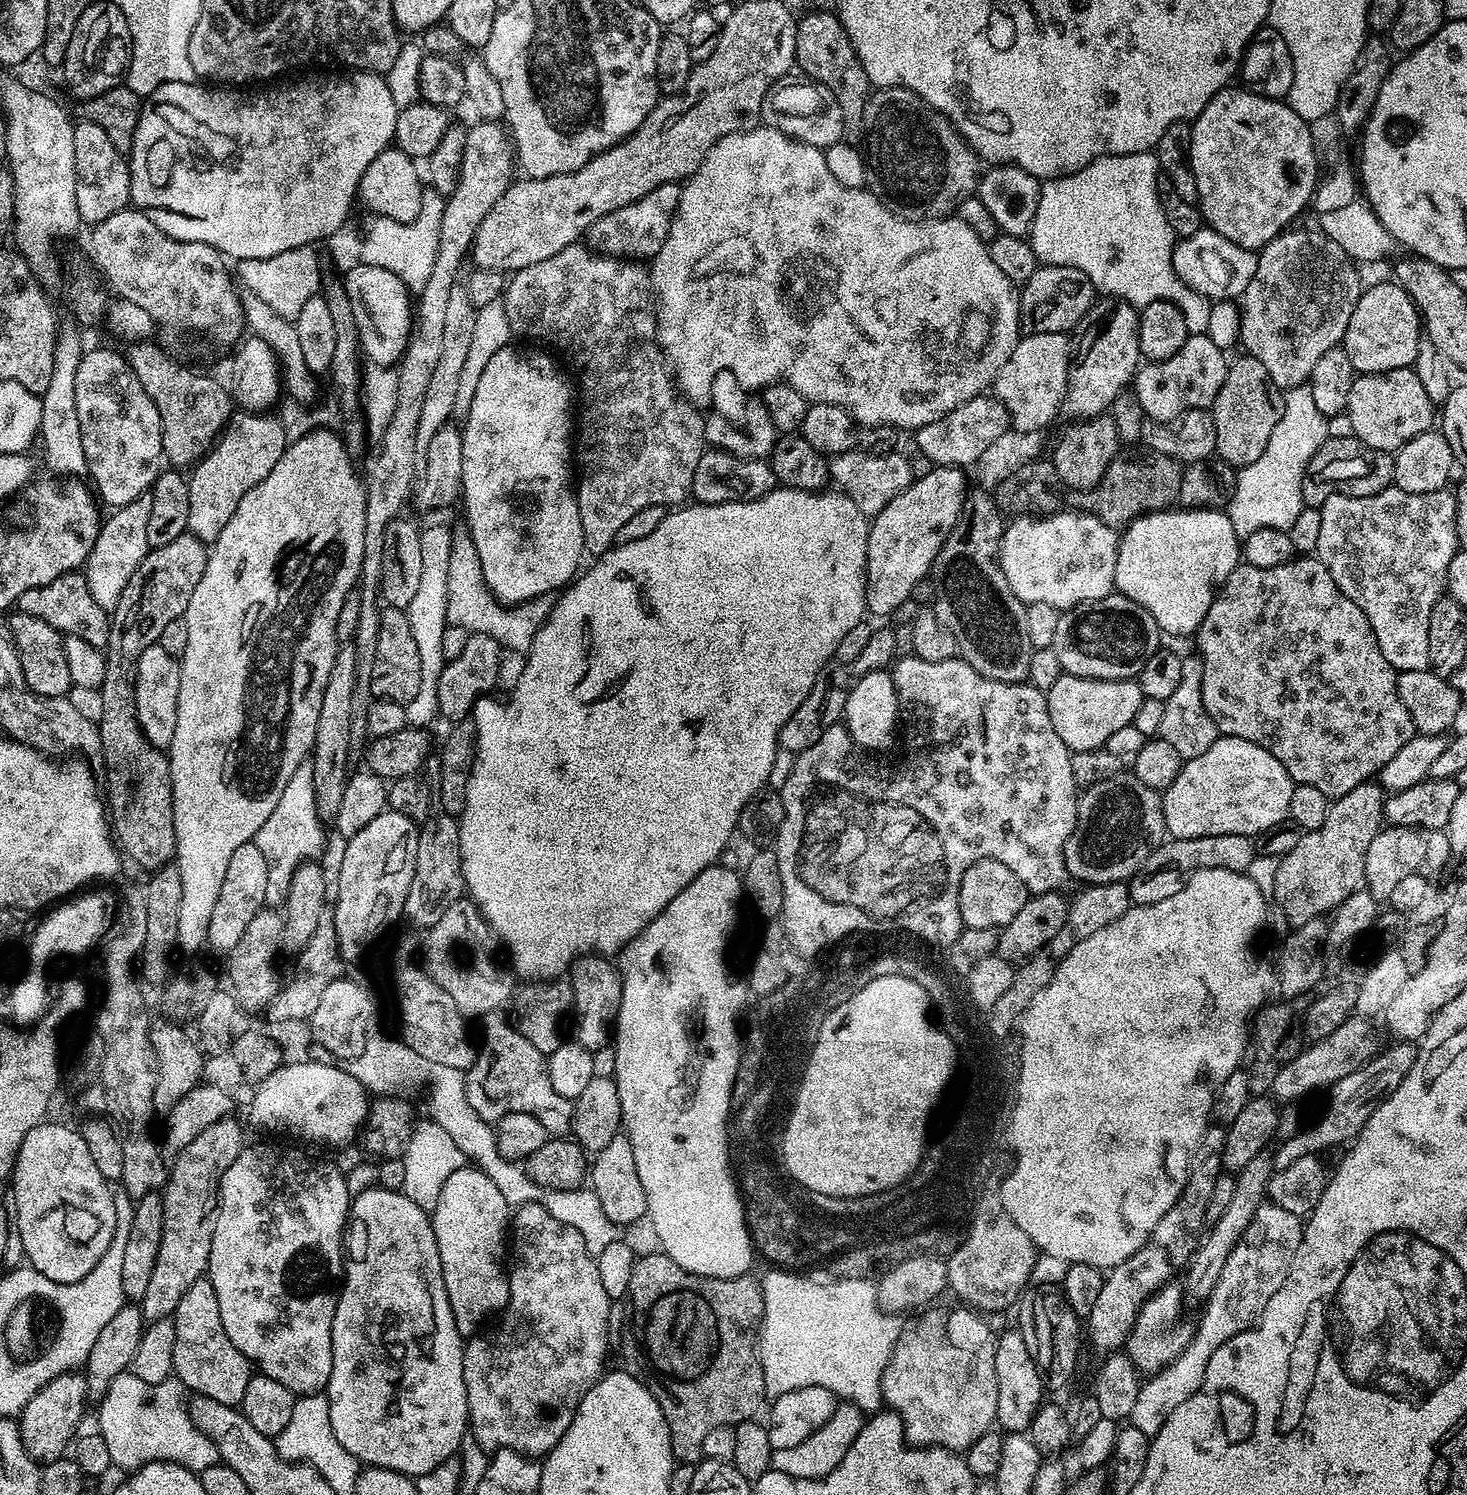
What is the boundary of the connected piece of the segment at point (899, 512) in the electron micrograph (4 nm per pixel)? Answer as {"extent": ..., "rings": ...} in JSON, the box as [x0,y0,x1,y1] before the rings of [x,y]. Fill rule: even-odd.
{"extent":[866,466,970,617],"rings":[[[936,466],[921,480],[913,479],[911,486],[902,490],[886,510],[871,517],[868,529],[868,599],[866,608],[872,616],[891,617],[903,603],[906,603],[916,583],[925,579],[932,571],[938,550],[958,522],[960,511],[964,509],[964,499],[968,497],[970,485],[964,477],[965,469],[960,466]]]}

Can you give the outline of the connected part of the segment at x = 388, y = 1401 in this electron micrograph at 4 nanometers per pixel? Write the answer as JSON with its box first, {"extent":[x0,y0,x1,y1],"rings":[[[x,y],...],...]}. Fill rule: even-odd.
{"extent":[326,1186,470,1478],"rings":[[[381,1186],[367,1188],[365,1192],[353,1195],[350,1200],[348,1210],[348,1227],[344,1233],[344,1271],[342,1273],[342,1287],[338,1292],[336,1302],[336,1313],[334,1314],[334,1322],[332,1323],[332,1369],[330,1370],[330,1382],[326,1389],[326,1395],[330,1402],[330,1426],[334,1430],[334,1438],[338,1438],[338,1442],[342,1442],[342,1446],[346,1446],[346,1450],[350,1450],[350,1454],[359,1460],[361,1465],[371,1466],[373,1468],[389,1468],[395,1472],[401,1472],[402,1475],[409,1478],[417,1478],[430,1474],[438,1466],[442,1466],[447,1460],[453,1459],[460,1451],[460,1444],[464,1437],[469,1435],[470,1421],[468,1418],[468,1399],[466,1398],[466,1382],[464,1381],[464,1371],[462,1370],[462,1362],[464,1361],[464,1345],[465,1337],[461,1336],[458,1326],[454,1322],[454,1314],[450,1310],[450,1298],[446,1294],[446,1282],[442,1278],[442,1262],[440,1261],[440,1251],[438,1250],[438,1242],[434,1238],[434,1230],[432,1222],[427,1211],[420,1209],[404,1195],[403,1191],[392,1191]]]}

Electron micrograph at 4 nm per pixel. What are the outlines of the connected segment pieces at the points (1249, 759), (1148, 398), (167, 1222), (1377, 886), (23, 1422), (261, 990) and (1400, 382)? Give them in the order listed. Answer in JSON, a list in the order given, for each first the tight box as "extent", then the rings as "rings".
[{"extent":[1163,736,1293,840],"rings":[[[1220,736],[1214,742],[1214,746],[1210,746],[1210,750],[1206,750],[1206,754],[1202,754],[1193,760],[1185,760],[1178,778],[1174,778],[1174,782],[1170,782],[1168,789],[1163,792],[1164,827],[1167,835],[1174,840],[1202,838],[1203,836],[1213,836],[1214,834],[1242,834],[1243,836],[1256,838],[1260,833],[1269,831],[1289,819],[1290,798],[1293,787],[1290,774],[1286,774],[1286,766],[1282,766],[1282,762],[1278,762],[1278,758],[1274,758],[1274,754],[1270,754],[1262,746],[1254,746],[1254,742],[1246,742],[1242,738],[1234,738],[1233,736]]]},{"extent":[1134,334,1230,422],"rings":[[[1192,334],[1178,354],[1145,363],[1134,381],[1134,391],[1145,417],[1152,422],[1171,422],[1195,408],[1211,409],[1218,390],[1222,390],[1222,382],[1226,382],[1230,360],[1224,356],[1227,356],[1225,349],[1214,346],[1208,335]]]},{"extent":[138,1118,246,1321],"rings":[[[233,1118],[208,1124],[171,1161],[168,1183],[162,1189],[162,1246],[158,1246],[158,1262],[150,1273],[150,1283],[138,1307],[145,1321],[171,1317],[182,1294],[194,1286],[208,1271],[210,1242],[214,1238],[215,1215],[220,1199],[222,1174],[240,1157],[246,1147],[244,1132]]]},{"extent":[1366,827,1451,902],"rings":[[[1381,827],[1374,842],[1370,842],[1370,850],[1366,850],[1366,890],[1377,902],[1388,902],[1391,891],[1402,878],[1410,875],[1432,878],[1435,872],[1440,871],[1450,861],[1451,853],[1447,831],[1438,828]]]},{"extent":[18,1371,88,1462],"rings":[[[79,1371],[54,1378],[30,1402],[26,1402],[18,1417],[20,1437],[30,1458],[37,1462],[61,1459],[69,1451],[84,1416],[84,1400],[88,1396],[88,1381]]]},{"extent":[226,906,284,1013],"rings":[[[267,906],[254,914],[254,919],[246,925],[242,938],[226,954],[228,960],[228,980],[231,991],[235,993],[236,1000],[245,1013],[263,1013],[268,1003],[280,993],[282,979],[272,965],[272,959],[281,955],[283,942],[284,917],[279,911]]]},{"extent":[1346,368,1434,453],"rings":[[[1399,368],[1384,372],[1384,380],[1376,380],[1376,384],[1368,384],[1364,376],[1364,384],[1354,382],[1350,390],[1346,417],[1352,425],[1351,431],[1364,432],[1368,440],[1372,436],[1388,436],[1386,452],[1395,453],[1410,438],[1429,431],[1434,424],[1434,403],[1426,389],[1419,381],[1418,374],[1412,368]]]}]

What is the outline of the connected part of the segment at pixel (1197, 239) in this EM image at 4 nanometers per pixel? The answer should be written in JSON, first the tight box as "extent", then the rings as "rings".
{"extent":[1170,228,1259,300],"rings":[[[1201,228],[1194,235],[1185,236],[1176,243],[1170,252],[1170,263],[1174,266],[1176,277],[1201,296],[1207,296],[1210,300],[1241,297],[1250,279],[1254,278],[1259,253],[1230,242],[1212,229]]]}

